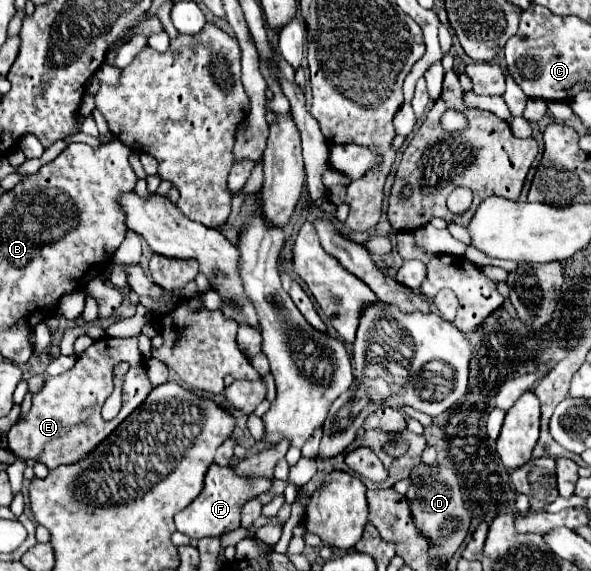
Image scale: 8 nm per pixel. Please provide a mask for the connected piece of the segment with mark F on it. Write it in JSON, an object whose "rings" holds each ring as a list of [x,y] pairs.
{"rings":[[[211,465],[211,469],[207,471],[205,489],[201,491],[201,495],[193,503],[189,503],[187,509],[175,515],[177,531],[191,539],[203,539],[203,537],[219,537],[227,531],[239,529],[243,505],[255,499],[257,495],[267,493],[271,489],[271,483],[273,483],[273,477],[243,477],[229,467]]]}

